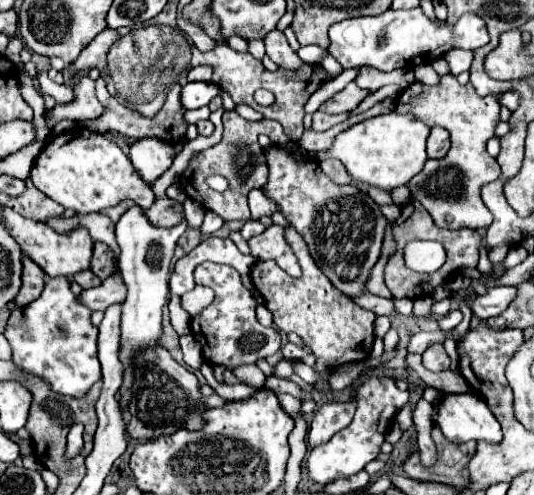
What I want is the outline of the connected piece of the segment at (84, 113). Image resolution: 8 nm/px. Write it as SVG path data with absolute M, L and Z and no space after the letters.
M87 74L75 76L73 94L75 98L71 102L55 104L53 110L45 112L45 122L49 130L53 130L61 120L81 122L81 120L97 118L103 112L103 106L95 98L95 82Z

